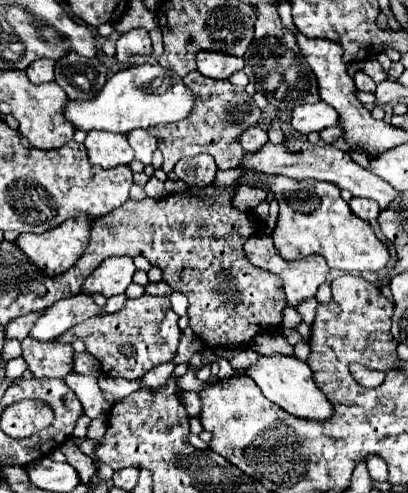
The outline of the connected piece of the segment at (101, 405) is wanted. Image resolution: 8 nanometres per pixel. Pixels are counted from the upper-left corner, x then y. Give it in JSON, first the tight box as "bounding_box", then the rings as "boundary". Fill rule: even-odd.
{"bounding_box":[64,372,110,420],"boundary":[[[72,372],[72,374],[66,376],[64,382],[74,390],[74,394],[82,402],[88,418],[92,418],[92,420],[94,418],[106,418],[106,414],[110,412],[110,404],[104,400],[96,378]]]}

